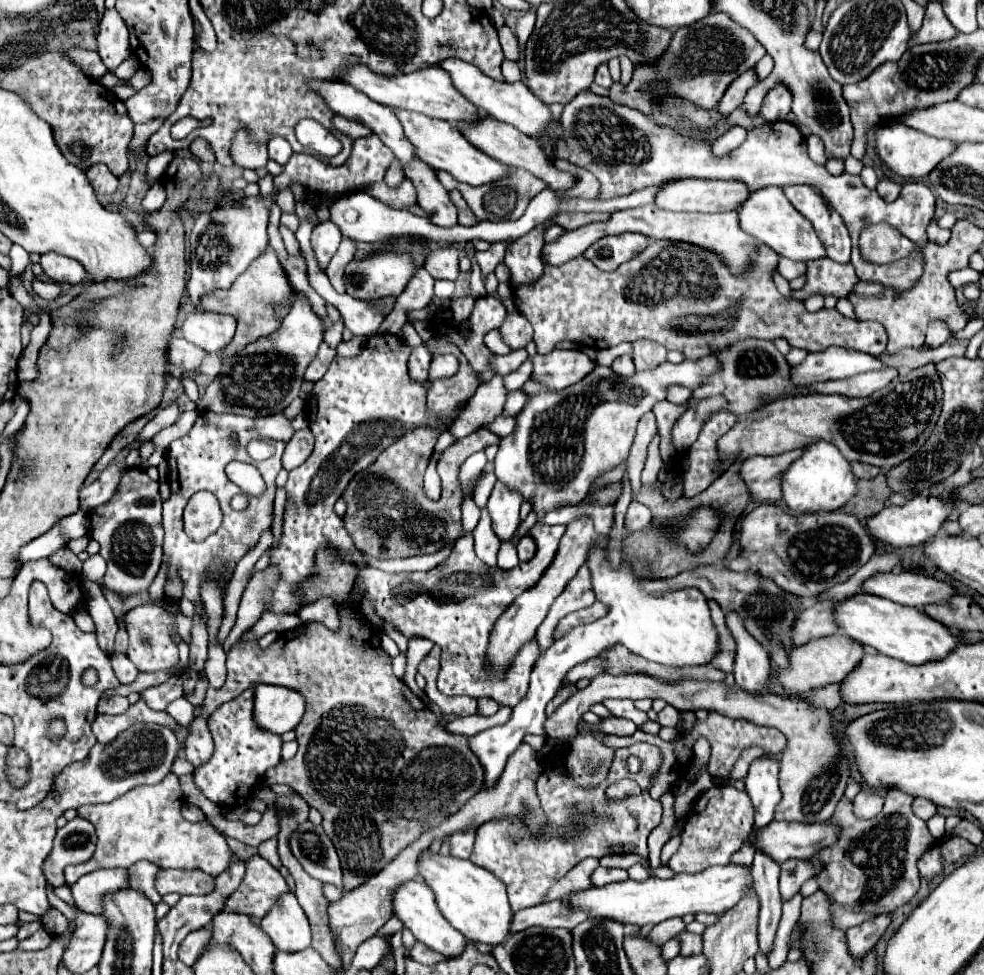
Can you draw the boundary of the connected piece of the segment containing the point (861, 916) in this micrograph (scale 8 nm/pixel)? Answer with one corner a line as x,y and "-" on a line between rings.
888,791
884,809
872,819
858,819
852,811
852,801
846,797
838,803
832,819
842,829
840,839
812,857
814,863
824,863
816,879
832,901
834,925
838,929
846,931
876,913
890,913
908,903
920,889
916,863
934,845
934,837
926,823
912,813
912,801
914,797
908,793

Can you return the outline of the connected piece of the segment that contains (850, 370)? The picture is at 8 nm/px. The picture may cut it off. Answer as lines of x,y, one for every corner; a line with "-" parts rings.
832,347
832,349
826,349
824,353
808,353
800,365
790,369
792,373
790,381
792,385
804,387
804,385
844,379
858,373
884,369
884,367
886,365
878,357

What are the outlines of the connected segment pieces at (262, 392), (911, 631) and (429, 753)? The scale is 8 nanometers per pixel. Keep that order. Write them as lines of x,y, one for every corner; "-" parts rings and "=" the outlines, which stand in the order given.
298,293
296,305
274,333
256,339
234,357
224,359
224,369
206,387
198,407
212,413
236,413
246,417
266,417
284,411
298,397
304,371
314,359
322,339
322,319
310,309
306,295
=
856,593
840,601
834,615
840,627
840,633
860,641
862,645
872,645
882,655
900,659
910,665
940,661
948,653
952,653
952,649
956,649
956,645
960,645
962,641
952,629
928,617
924,611
894,603
884,597
876,597
870,593
=
342,619
340,621
340,631
332,633
326,627
322,627
320,623
302,623
300,627
286,631
280,635
280,639
272,645
268,645
266,649
262,649
258,645
258,641
242,641
238,639
226,653
226,669
228,669
228,677
224,687
220,689
206,689
206,697
202,703
202,711
200,717
210,717
222,703
232,701
234,697
238,697
242,691
258,685
258,683
268,683
268,685
280,685
280,687
288,687
298,691
300,695
304,695
306,699
306,711
302,721
296,725
296,739
298,739
298,753
290,759
290,761
280,761
276,765
276,769
268,769
268,785
274,783
286,783
290,785
296,793
300,793
304,797
304,801
318,809
324,817
324,831
328,833
328,837
332,839
340,863
342,863
342,873
344,873
344,891
352,891
356,887
360,887
366,877
372,877
376,871
382,869
382,865
388,865
388,861
392,861
406,845
410,845
416,837
420,837
426,829
436,827
444,817
452,815
456,809
460,809
460,805
464,805
472,795
476,795
482,785
484,785
484,771
482,765
478,763
478,757
472,753
470,745
468,745
468,737
466,735
454,735
450,731
446,731
446,721
438,715
434,715
432,709
428,709
414,693
410,693
410,689
406,687
404,681
400,681
394,673
392,673
392,665
390,665
392,657
386,657
386,653
380,647
378,641
378,633
374,633
368,625
360,623
360,621
350,621
350,619

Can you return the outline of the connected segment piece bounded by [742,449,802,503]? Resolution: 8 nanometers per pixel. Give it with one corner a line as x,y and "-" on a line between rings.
800,449
774,455
774,457
750,457
742,465
742,479
746,481
750,495
754,501
768,501
774,503
782,499
780,483
784,471
802,455

